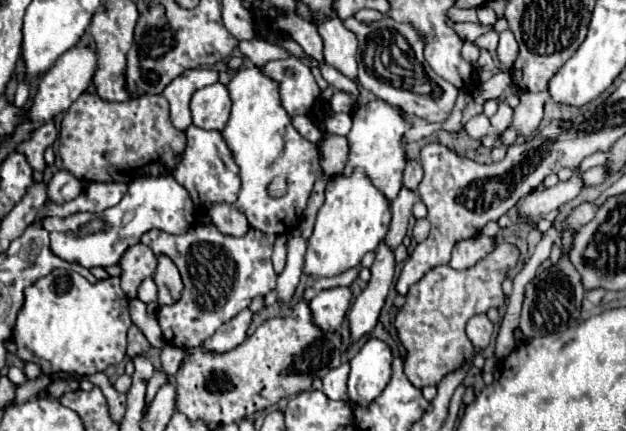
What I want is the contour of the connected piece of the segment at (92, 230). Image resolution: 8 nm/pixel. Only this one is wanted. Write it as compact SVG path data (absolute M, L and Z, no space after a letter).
M140 177L128 183L124 199L104 213L76 213L66 219L48 219L52 251L66 259L76 261L82 267L112 267L120 263L126 249L142 243L140 237L152 229L160 229L172 235L184 235L196 225L196 213L188 191L172 177Z

